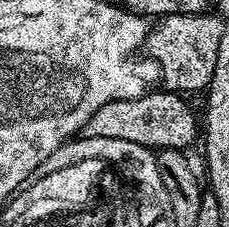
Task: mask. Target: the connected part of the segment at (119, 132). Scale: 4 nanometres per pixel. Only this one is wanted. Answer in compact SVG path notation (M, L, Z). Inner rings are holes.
M157 88L132 100L109 101L95 112L84 125L82 137L127 139L152 150L187 149L199 136L199 118L187 104L184 95L176 91Z

